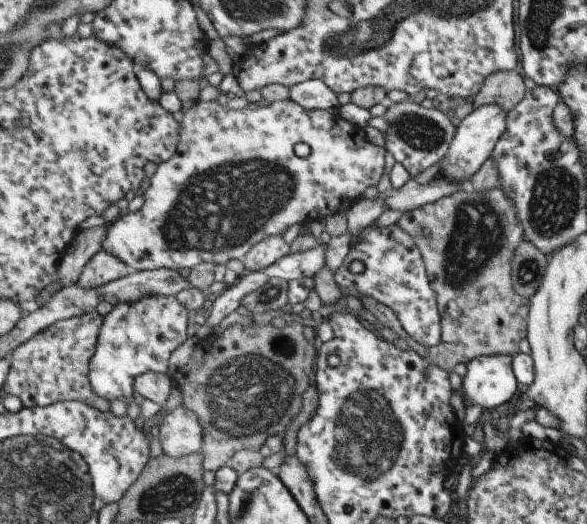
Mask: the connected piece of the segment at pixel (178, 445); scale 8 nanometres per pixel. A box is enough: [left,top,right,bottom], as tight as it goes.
[159,407,203,459]

